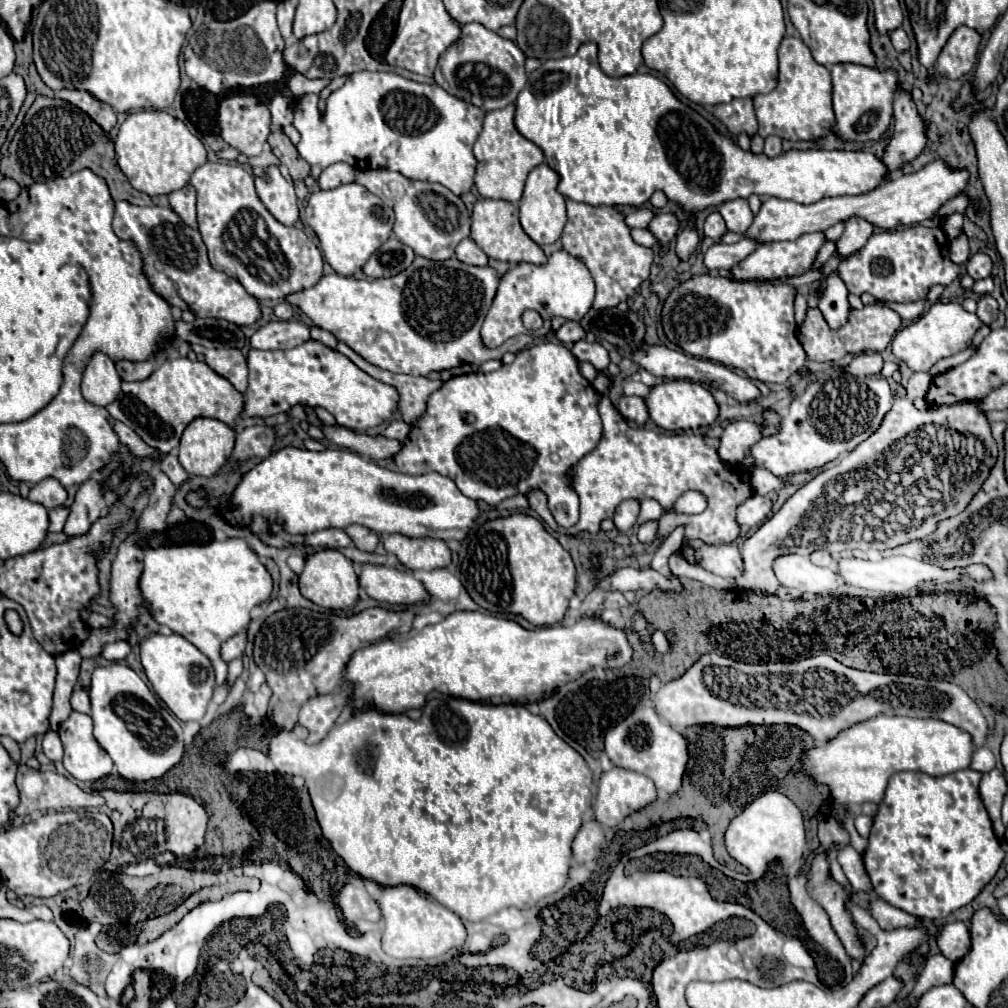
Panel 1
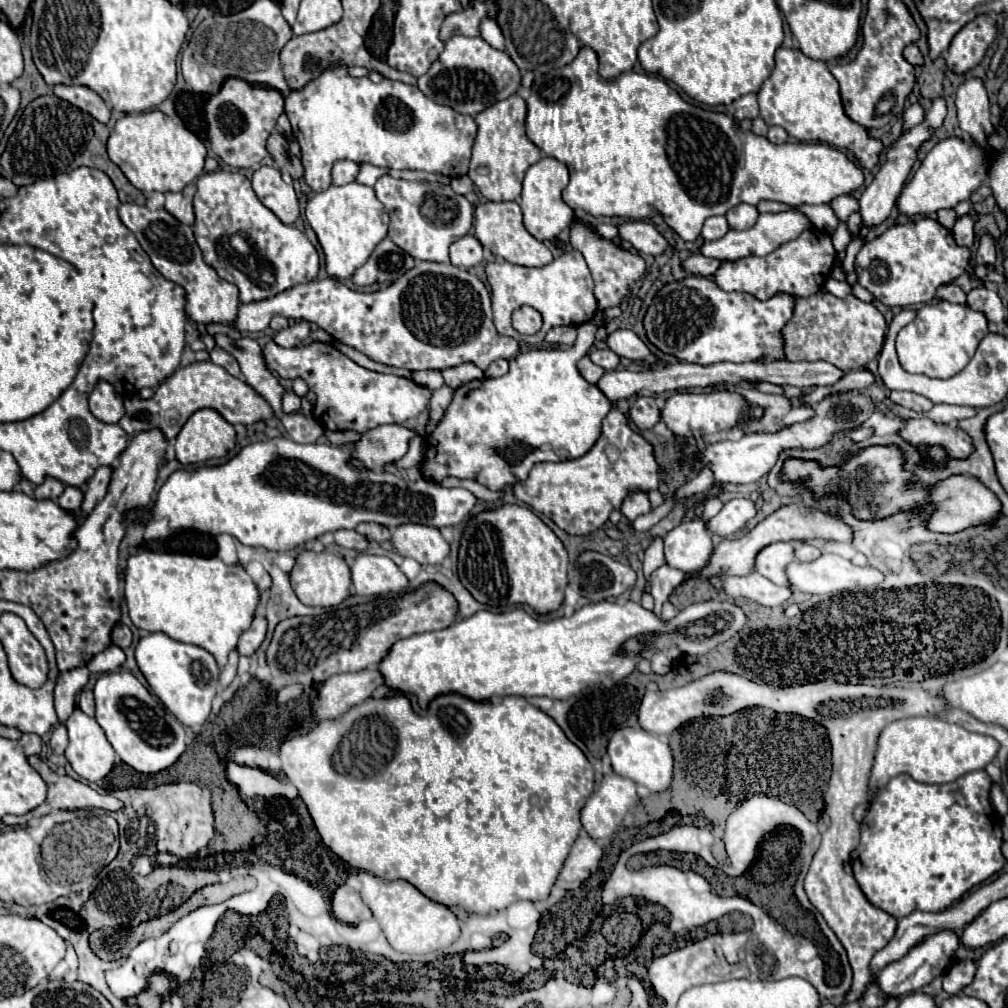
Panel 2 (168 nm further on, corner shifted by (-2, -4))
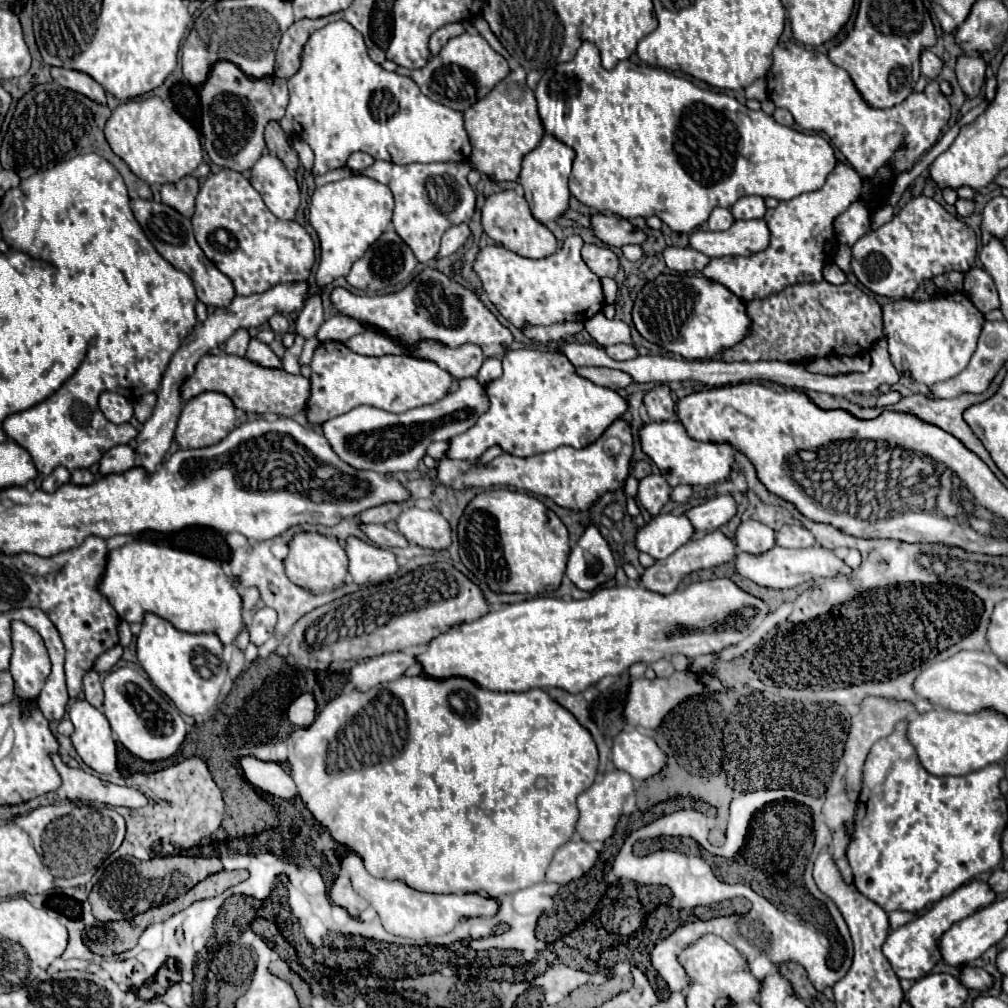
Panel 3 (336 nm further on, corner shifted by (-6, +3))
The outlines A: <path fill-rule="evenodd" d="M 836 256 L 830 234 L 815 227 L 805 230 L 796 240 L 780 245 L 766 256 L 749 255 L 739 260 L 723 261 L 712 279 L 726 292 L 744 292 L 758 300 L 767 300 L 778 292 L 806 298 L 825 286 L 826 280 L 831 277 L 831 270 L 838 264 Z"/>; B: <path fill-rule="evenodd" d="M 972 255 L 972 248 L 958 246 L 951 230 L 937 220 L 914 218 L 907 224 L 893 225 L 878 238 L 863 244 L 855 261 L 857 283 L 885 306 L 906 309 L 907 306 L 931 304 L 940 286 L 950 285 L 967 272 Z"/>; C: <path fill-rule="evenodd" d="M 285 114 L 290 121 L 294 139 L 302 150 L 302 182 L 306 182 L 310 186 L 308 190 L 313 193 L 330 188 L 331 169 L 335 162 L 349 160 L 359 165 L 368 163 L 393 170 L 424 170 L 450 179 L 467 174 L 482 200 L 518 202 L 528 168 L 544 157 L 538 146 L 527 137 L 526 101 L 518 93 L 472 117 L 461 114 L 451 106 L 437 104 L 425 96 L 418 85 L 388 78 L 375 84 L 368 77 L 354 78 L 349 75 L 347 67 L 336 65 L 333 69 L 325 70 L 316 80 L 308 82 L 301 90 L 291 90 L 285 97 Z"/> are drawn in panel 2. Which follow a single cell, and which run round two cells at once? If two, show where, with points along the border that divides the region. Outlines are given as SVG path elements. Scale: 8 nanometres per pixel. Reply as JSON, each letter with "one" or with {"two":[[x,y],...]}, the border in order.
{"A":"one","B":"one","C":{"two":[[475,117],[477,132],[471,147],[468,174]]}}

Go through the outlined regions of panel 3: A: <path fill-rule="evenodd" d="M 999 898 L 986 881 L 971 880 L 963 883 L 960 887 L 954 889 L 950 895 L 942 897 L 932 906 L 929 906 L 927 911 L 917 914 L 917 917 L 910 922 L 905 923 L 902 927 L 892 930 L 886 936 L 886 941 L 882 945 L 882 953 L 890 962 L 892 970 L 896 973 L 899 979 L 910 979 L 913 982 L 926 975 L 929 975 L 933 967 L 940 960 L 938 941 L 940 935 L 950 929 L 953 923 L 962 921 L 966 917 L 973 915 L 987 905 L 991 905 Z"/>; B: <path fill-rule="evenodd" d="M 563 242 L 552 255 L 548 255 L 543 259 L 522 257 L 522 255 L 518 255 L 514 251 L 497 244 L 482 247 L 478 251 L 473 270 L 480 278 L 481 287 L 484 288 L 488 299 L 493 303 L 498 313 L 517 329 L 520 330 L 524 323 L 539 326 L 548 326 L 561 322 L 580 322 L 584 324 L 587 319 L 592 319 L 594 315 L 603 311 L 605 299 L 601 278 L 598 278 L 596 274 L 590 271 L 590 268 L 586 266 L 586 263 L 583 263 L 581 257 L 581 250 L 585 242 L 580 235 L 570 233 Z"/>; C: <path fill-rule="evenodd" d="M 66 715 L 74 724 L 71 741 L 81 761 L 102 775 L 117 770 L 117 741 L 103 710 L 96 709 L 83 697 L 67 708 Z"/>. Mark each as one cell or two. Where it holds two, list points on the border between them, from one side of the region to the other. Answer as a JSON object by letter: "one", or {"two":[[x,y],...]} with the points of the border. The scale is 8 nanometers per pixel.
{"A":"one","B":"one","C":"one"}

